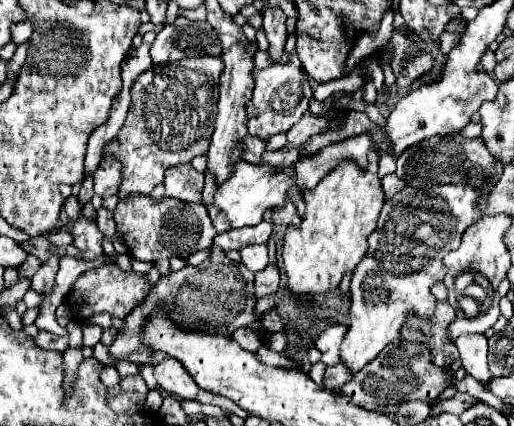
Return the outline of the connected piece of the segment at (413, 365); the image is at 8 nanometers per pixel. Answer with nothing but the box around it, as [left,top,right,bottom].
[340,342,454,408]

